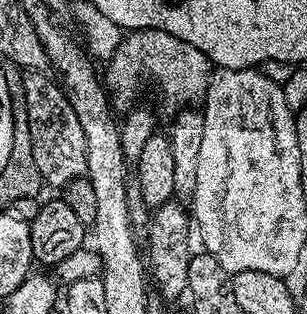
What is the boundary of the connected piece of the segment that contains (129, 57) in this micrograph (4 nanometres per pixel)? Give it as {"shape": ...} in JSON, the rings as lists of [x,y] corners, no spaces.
{"shape":[[[134,29],[125,32],[120,39],[118,51],[114,51],[114,55],[109,57],[106,62],[108,68],[108,81],[106,77],[106,89],[109,94],[115,95],[120,93],[120,97],[124,101],[135,102],[136,84],[139,83],[140,77],[152,77],[152,81],[158,88],[164,92],[164,97],[168,101],[173,101],[176,107],[184,107],[192,103],[196,97],[208,92],[208,78],[214,72],[214,66],[208,60],[206,55],[202,55],[202,51],[198,51],[198,47],[190,47],[190,43],[186,43],[182,39],[178,39],[174,35],[170,35],[165,29]]]}

